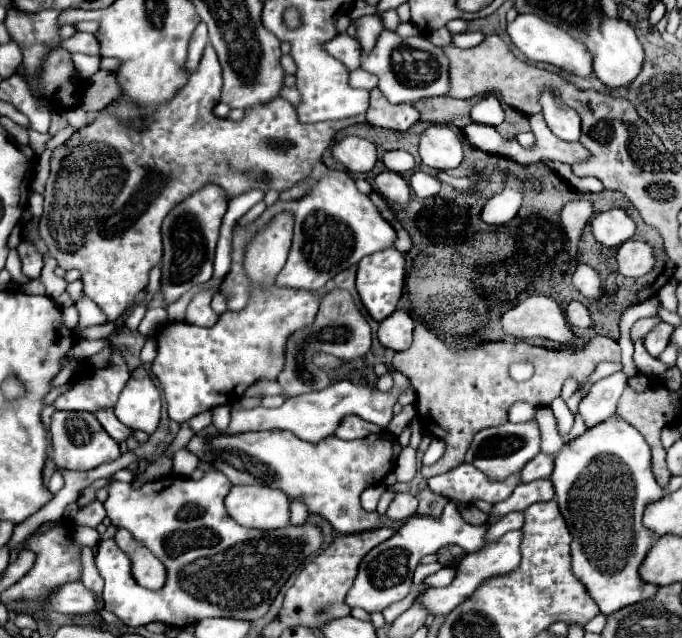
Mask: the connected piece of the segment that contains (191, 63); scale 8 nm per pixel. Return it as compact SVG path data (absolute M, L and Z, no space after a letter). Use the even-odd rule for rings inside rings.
M200 22L200 24L196 26L192 38L190 38L190 50L188 50L188 62L186 62L188 72L194 72L194 70L198 68L198 62L200 62L200 58L202 58L202 52L204 52L204 48L206 48L208 44L210 44L210 40L208 40L208 30L206 30L204 22Z

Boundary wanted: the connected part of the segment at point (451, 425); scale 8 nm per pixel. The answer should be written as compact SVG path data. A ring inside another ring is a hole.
M418 324L412 346L404 352L396 352L392 366L394 370L402 372L416 388L416 410L424 430L446 440L444 456L432 466L422 466L424 478L464 464L464 454L470 448L474 434L482 428L508 422L508 410L512 404L528 402L532 406L546 406L556 396L560 396L560 390L568 378L574 378L578 388L582 388L600 362L620 362L620 346L616 340L596 336L586 344L584 350L578 352L546 350L520 340L516 344L488 342L478 344L472 350L450 350L438 336L434 336L434 332L430 332L424 324ZM524 360L532 362L534 376L526 382L516 382L510 378L508 368L512 362ZM432 420L438 426L432 426Z

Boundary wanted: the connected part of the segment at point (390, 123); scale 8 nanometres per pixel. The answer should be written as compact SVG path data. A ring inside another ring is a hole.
M374 88L370 92L370 108L366 112L368 124L406 132L420 120L420 112L412 104L390 104L384 94Z

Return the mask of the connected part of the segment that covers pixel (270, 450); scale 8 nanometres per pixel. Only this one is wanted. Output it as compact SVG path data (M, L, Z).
M242 432L218 434L212 438L192 436L186 450L196 454L198 460L208 462L212 468L226 474L232 484L264 484L284 490L290 498L306 502L312 514L324 516L338 532L362 532L380 526L381 516L366 512L360 506L360 494L369 486L380 484L394 468L402 450L392 438L382 436L388 432L372 434L358 440L340 440L336 436L322 438L312 444L296 438L292 432Z

